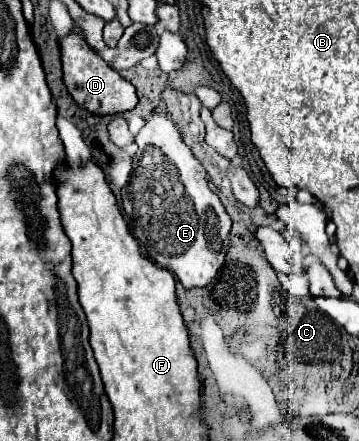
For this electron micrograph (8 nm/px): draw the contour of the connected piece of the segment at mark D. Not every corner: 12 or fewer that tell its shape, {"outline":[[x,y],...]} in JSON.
{"outline":[[60,37],[64,85],[96,115],[138,103],[134,85],[84,43]]}

